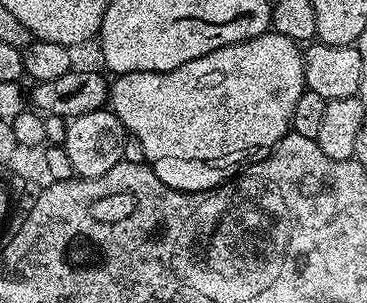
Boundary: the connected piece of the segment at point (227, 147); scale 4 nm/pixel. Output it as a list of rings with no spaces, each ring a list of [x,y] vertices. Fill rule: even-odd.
[[[268,33],[225,45],[213,53],[205,53],[205,57],[197,57],[197,61],[185,61],[185,65],[172,71],[120,75],[110,84],[109,107],[127,128],[128,136],[141,141],[146,158],[150,155],[199,155],[200,161],[207,162],[207,155],[227,155],[227,151],[255,147],[255,143],[274,147],[291,131],[293,109],[304,89],[300,44],[289,37]]]

